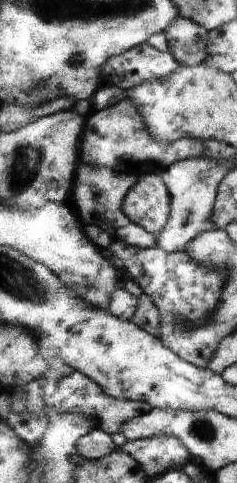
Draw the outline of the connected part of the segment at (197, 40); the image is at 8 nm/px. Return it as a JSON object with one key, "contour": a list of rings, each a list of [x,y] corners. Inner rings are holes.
{"contour":[[[179,16],[166,33],[181,64],[189,66],[205,63],[210,56],[210,30],[193,19]]]}

